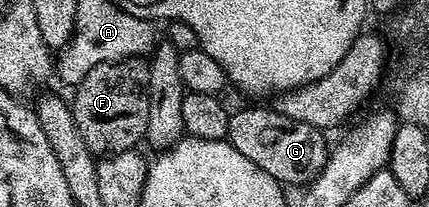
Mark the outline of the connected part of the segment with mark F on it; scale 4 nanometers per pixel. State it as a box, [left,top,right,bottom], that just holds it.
[70,57,149,156]

